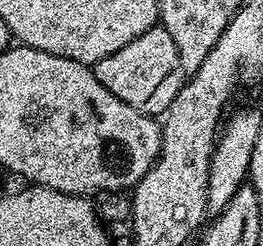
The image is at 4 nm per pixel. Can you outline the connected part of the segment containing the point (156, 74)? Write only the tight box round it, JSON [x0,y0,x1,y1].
[93,25,185,117]

